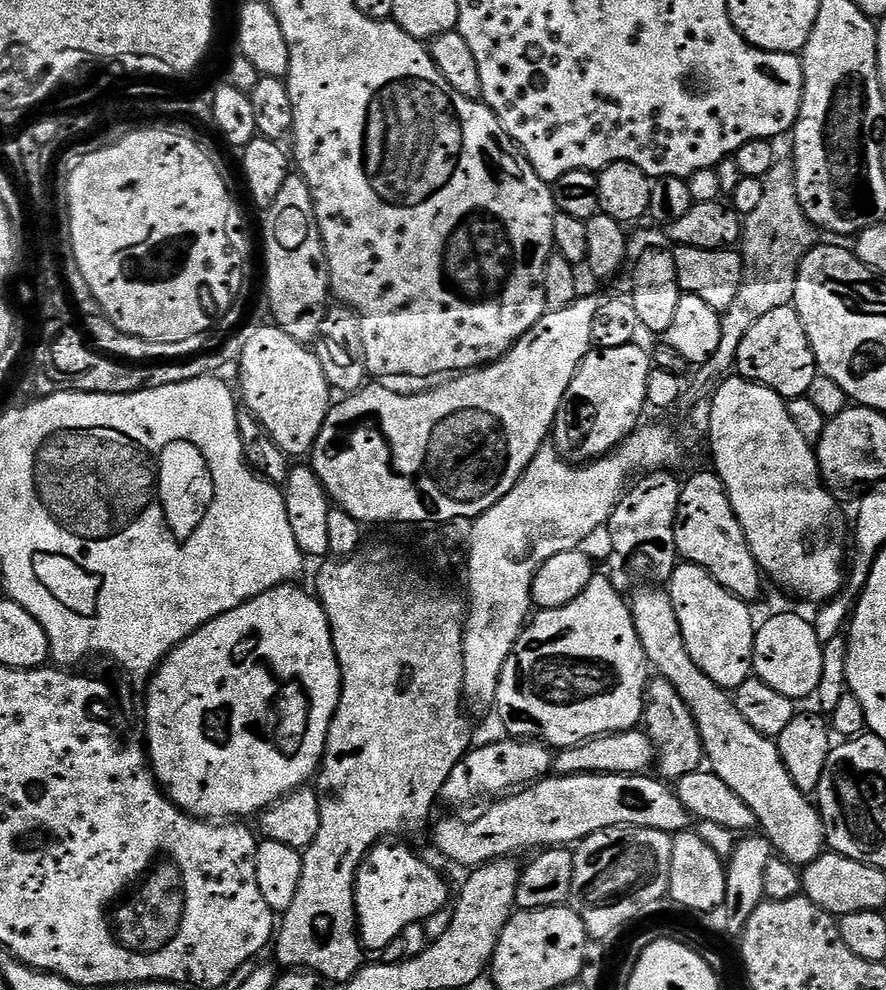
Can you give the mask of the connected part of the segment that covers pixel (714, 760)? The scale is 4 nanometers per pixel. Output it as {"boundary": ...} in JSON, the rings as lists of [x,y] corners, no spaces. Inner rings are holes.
{"boundary":[[[641,587],[630,600],[642,650],[655,675],[670,682],[686,702],[700,731],[711,771],[722,778],[722,782],[726,782],[726,786],[730,786],[730,790],[734,790],[734,794],[738,794],[738,798],[742,798],[750,810],[754,810],[757,825],[783,859],[797,866],[813,864],[826,848],[824,819],[820,817],[819,807],[800,792],[798,786],[794,786],[780,757],[777,741],[758,734],[758,730],[754,730],[754,726],[750,726],[750,722],[738,714],[735,699],[717,686],[696,665],[694,658],[690,658],[678,626],[678,614],[674,614],[671,595],[665,589],[664,592],[660,589],[663,587],[647,587]]]}

